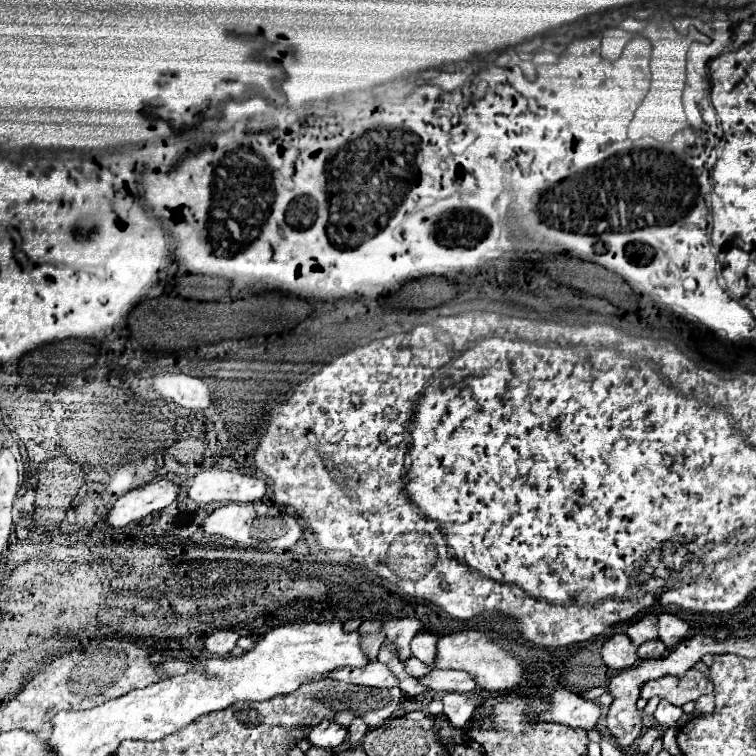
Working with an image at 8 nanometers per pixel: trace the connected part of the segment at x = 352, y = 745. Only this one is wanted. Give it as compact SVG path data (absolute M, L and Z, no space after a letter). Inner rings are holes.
M362 720L352 722L352 726L348 728L348 750L356 750L366 732L368 732L368 726L362 724Z

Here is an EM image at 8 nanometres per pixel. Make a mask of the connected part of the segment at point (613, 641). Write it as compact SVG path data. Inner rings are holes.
M614 634L602 646L602 658L604 658L606 666L612 670L626 670L638 662L636 650L638 648L628 640L626 634Z

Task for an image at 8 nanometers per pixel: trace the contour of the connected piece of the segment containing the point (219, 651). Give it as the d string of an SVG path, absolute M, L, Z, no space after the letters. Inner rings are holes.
M216 630L204 640L204 644L212 656L228 656L232 652L232 648L236 646L238 638L240 636L232 630Z

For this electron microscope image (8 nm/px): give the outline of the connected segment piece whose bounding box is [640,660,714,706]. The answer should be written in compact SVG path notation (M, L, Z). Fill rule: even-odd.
M700 660L680 678L662 676L660 680L648 680L640 690L640 698L650 700L654 696L660 696L662 700L668 700L674 706L682 706L690 700L698 700L700 696L710 694L712 688L714 686L710 680L710 668Z

